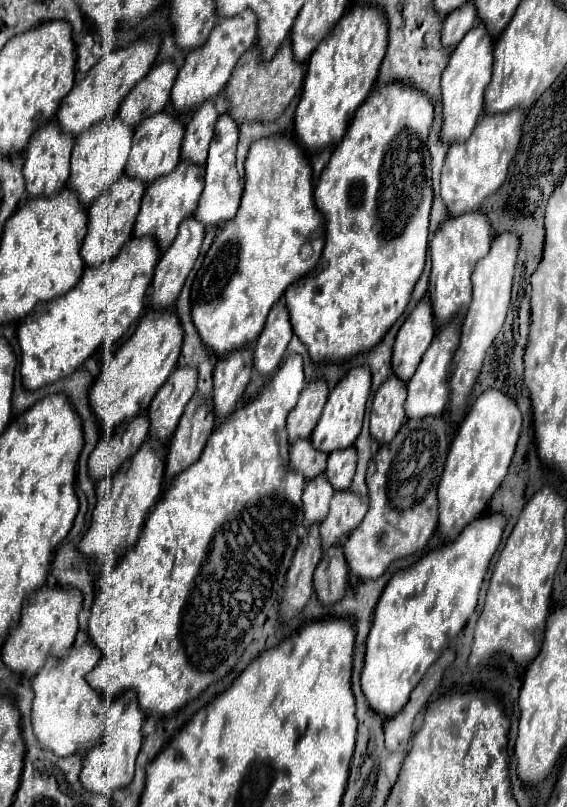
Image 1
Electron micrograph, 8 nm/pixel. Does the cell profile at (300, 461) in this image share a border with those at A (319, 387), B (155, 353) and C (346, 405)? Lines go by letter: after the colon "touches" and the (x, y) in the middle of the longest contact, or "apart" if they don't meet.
A: touches (299, 439)
B: apart
C: touches (316, 448)

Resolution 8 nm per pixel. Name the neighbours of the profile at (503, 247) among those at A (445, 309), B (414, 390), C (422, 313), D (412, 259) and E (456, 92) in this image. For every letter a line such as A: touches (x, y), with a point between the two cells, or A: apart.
A: touches (471, 275)
B: touches (449, 367)
C: apart
D: apart
E: apart

